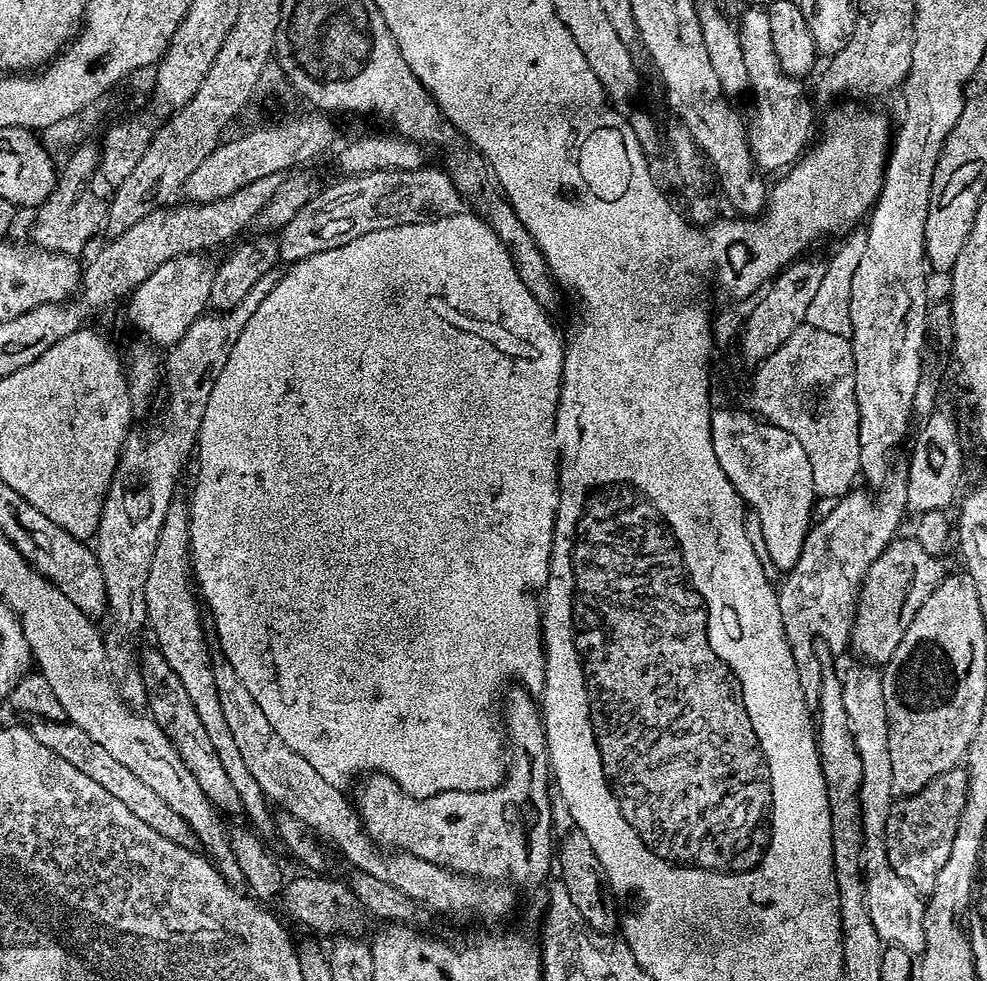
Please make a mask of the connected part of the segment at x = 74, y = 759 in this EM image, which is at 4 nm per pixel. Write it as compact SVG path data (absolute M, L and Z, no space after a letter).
M43 718L37 719L31 725L31 729L42 746L52 750L54 754L69 762L70 766L77 767L82 774L93 779L104 790L109 791L114 798L117 798L118 802L122 803L126 810L130 811L130 814L134 815L134 818L139 818L142 822L145 822L150 830L154 830L156 834L161 834L164 838L168 838L168 840L183 848L193 849L197 845L197 838L190 830L186 820L179 817L146 782L135 777L122 762L115 761L98 742L89 737L86 731L79 730L68 720Z

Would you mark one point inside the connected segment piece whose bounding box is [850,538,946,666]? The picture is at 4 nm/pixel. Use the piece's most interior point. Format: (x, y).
(903, 577)

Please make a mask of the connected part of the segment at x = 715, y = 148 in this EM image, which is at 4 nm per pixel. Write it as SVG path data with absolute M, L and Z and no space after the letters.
M699 22L682 23L682 36L674 42L674 48L670 50L674 52L654 52L650 64L652 68L656 67L656 72L664 83L672 116L690 130L711 171L716 171L725 198L740 211L737 213L744 218L759 217L765 211L770 188L767 183L764 185L764 176L752 159L745 121L740 121L739 114L732 109L733 101L718 82L713 63L706 52Z

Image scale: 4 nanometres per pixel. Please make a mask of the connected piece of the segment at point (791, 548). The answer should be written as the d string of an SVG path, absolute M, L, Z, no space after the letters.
M735 407L719 409L712 418L712 441L718 462L736 487L736 493L749 509L752 508L760 515L760 536L764 539L763 551L768 551L767 559L781 570L792 568L802 554L804 539L808 537L808 530L813 523L812 507L818 504L818 497L814 488L813 471L810 459L802 448L802 443L794 438L787 430L772 425L766 419L757 418L750 412L737 410Z

